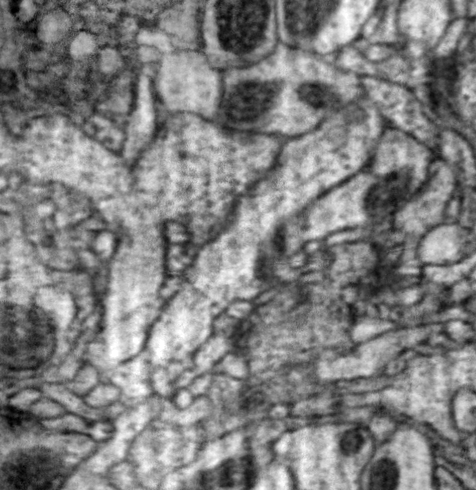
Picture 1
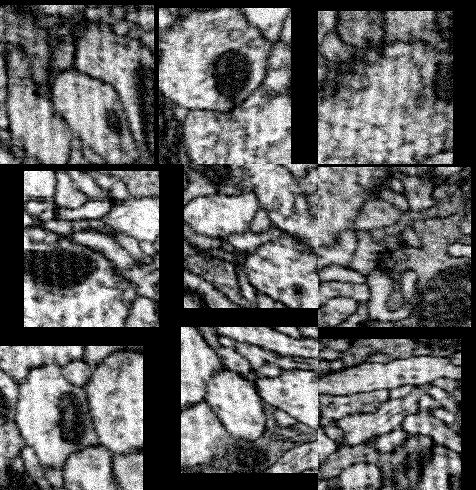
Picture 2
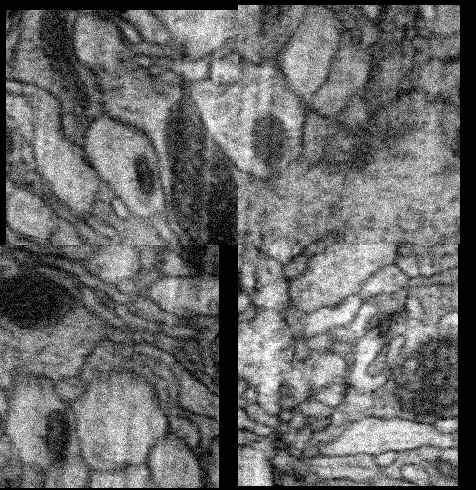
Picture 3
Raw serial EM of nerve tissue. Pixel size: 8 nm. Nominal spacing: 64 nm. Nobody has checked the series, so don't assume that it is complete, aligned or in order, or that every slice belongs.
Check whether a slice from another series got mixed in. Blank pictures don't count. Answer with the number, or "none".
none

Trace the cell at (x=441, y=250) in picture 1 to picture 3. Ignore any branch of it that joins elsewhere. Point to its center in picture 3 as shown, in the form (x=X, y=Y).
(x=113, y=262)

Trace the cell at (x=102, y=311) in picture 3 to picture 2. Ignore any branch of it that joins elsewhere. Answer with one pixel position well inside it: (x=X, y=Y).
(x=119, y=258)

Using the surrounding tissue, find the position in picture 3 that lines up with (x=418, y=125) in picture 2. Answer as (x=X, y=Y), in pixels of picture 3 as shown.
(x=449, y=193)

